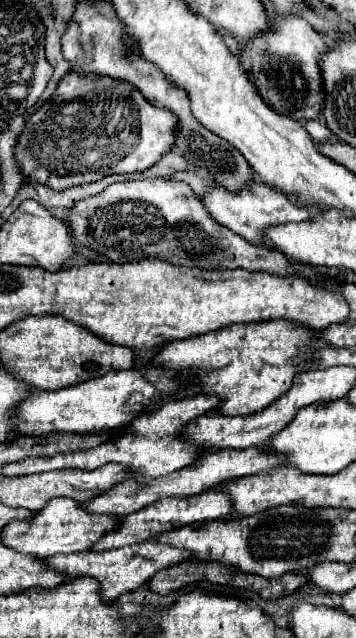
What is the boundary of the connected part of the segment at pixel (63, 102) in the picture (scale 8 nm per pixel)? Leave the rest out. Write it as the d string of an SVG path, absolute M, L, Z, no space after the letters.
M68 71L56 93L26 121L16 145L16 161L30 181L64 191L114 173L146 171L170 151L178 125L170 109L154 107L128 81Z

